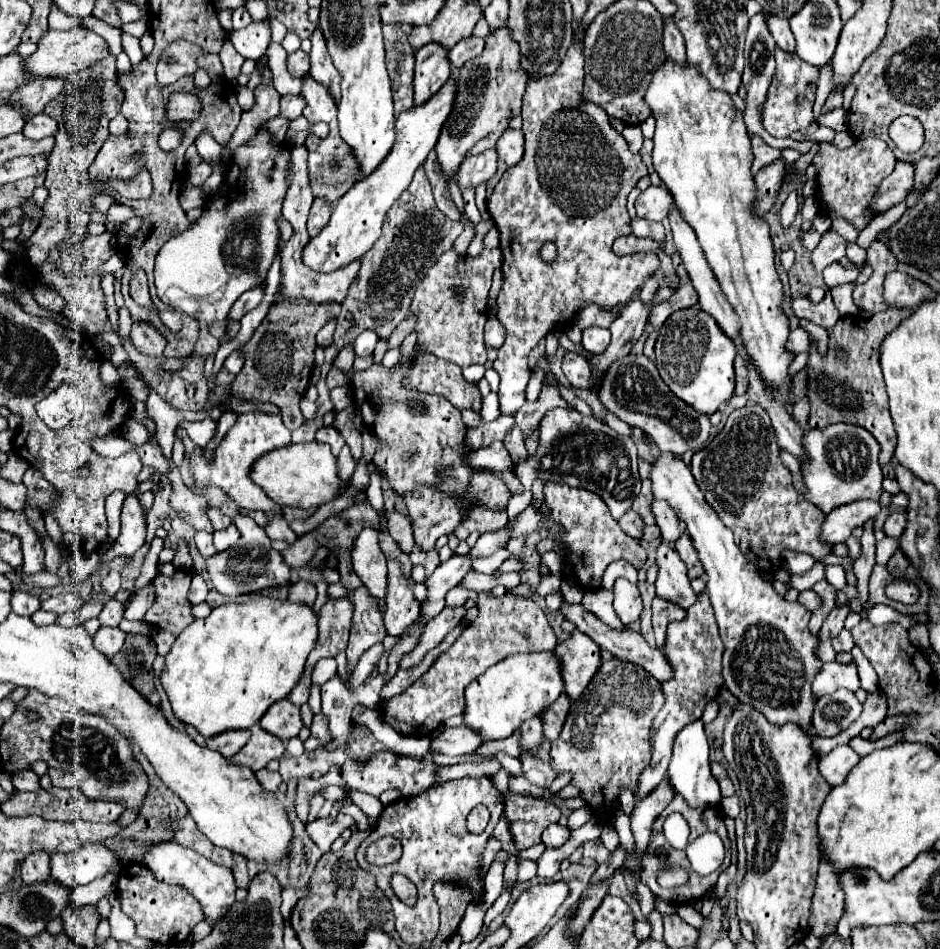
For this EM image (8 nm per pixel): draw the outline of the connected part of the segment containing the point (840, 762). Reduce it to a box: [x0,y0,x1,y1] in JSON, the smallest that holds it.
[818,745,860,785]

